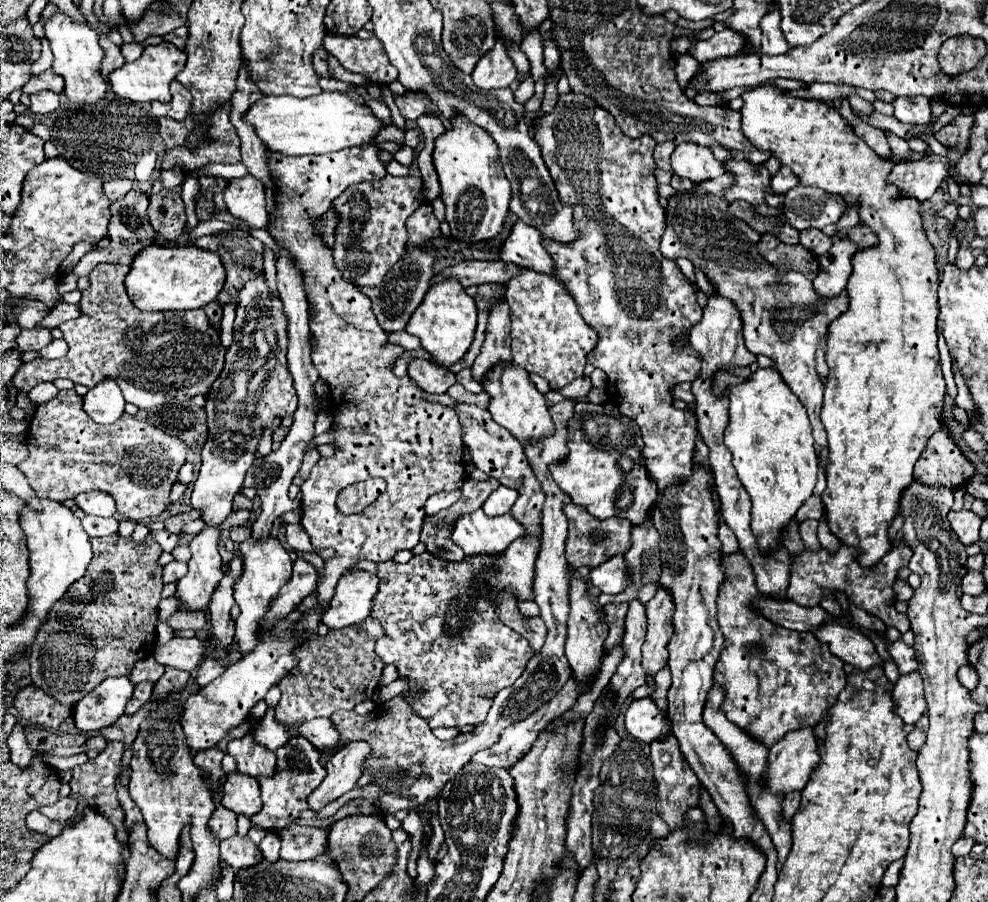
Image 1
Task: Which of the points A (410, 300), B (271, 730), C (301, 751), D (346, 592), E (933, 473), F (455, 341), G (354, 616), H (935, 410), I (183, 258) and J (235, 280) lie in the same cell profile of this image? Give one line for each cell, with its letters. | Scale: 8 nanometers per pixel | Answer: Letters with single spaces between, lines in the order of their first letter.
A
B
C
D G
E
F
H
I
J

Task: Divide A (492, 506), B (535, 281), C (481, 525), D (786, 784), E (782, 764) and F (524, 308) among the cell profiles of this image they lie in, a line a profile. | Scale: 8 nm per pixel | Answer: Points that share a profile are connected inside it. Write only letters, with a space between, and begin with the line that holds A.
A
B F
C
D E

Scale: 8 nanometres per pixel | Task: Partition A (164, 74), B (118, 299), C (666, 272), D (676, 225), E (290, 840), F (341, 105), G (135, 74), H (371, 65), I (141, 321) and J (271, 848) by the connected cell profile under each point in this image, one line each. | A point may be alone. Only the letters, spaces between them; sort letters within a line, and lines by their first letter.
A G
B I
C
D
E
F
H
J

